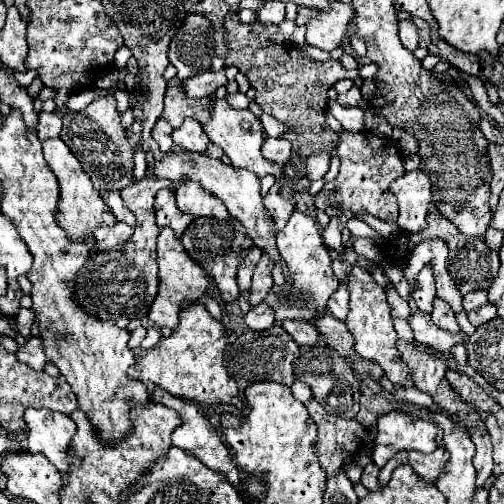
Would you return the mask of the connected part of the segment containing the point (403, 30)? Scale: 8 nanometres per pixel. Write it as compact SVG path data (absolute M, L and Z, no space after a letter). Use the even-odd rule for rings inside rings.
M401 21L399 23L399 37L405 47L415 51L419 47L419 27L413 21Z

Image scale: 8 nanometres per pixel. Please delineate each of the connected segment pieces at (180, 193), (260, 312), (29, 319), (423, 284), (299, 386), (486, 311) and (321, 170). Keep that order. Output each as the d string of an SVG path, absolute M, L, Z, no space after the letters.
M185 183L185 187L179 187L175 191L177 207L183 213L191 215L203 215L203 217L217 217L217 219L229 219L229 213L225 211L225 205L215 195L209 195L209 191L201 191L197 183Z
M261 303L257 307L253 307L247 315L245 315L245 323L253 329L253 331L263 331L267 327L271 327L275 323L275 311L267 305Z
M19 309L19 313L17 313L17 327L19 327L19 333L23 337L31 335L29 327L33 325L33 321L35 321L35 311L33 309Z
M425 265L413 285L413 299L417 307L425 313L431 313L433 309L433 299L435 299L435 279L433 279L433 267Z
M295 381L295 383L291 385L291 391L293 391L293 395L297 397L297 400L303 404L313 399L313 391L311 391L303 381Z
M487 303L485 307L479 307L479 309L473 309L469 311L469 321L477 327L481 323L487 323L489 319L493 319L497 315L497 307L493 307L491 303Z
M317 151L315 155L311 155L305 163L305 169L307 169L307 177L311 181L315 179L323 179L327 169L329 169L329 163L331 163L331 155L327 151Z

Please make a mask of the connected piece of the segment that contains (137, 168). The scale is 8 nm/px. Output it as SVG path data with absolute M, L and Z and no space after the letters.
M137 148L134 153L134 170L133 170L133 181L137 179L142 179L148 170L148 165L146 161L146 153L141 149Z

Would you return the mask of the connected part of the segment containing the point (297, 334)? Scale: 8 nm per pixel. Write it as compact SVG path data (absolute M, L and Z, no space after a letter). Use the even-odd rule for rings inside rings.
M295 319L295 321L285 321L283 323L283 329L293 337L293 341L301 347L313 347L319 339L319 331L307 323L307 321L301 321L301 319Z

